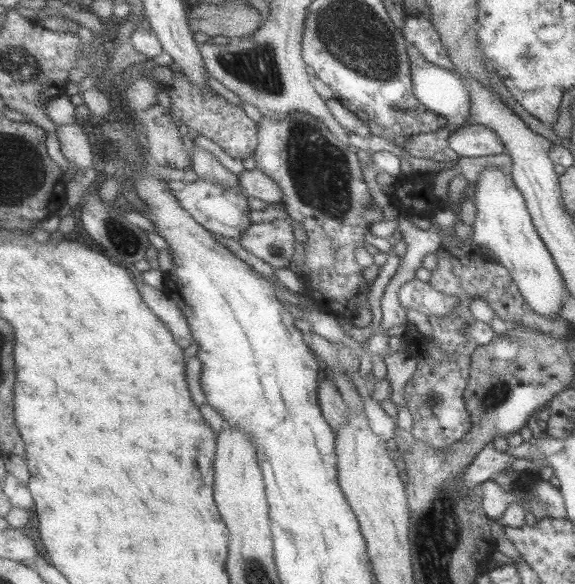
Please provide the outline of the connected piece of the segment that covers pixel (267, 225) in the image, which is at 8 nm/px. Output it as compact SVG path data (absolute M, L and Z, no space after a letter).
M288 216L287 219L252 224L239 239L239 244L275 269L289 268L295 254L293 218Z

